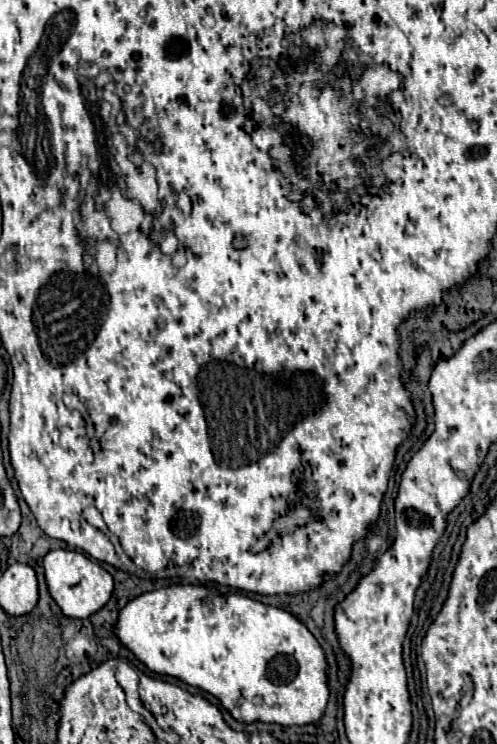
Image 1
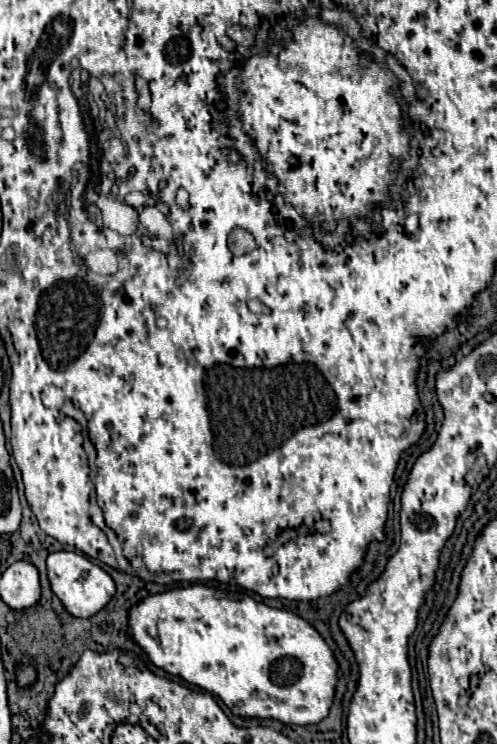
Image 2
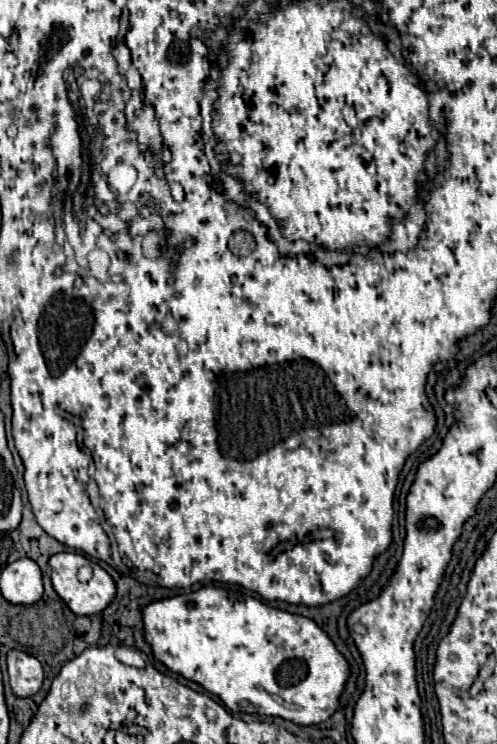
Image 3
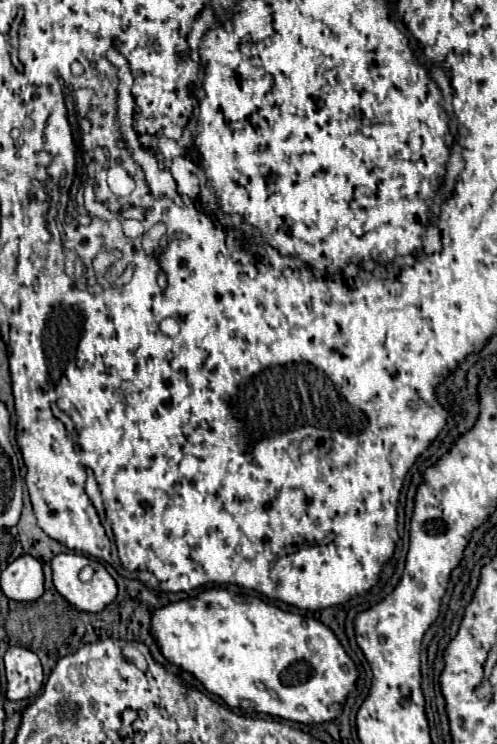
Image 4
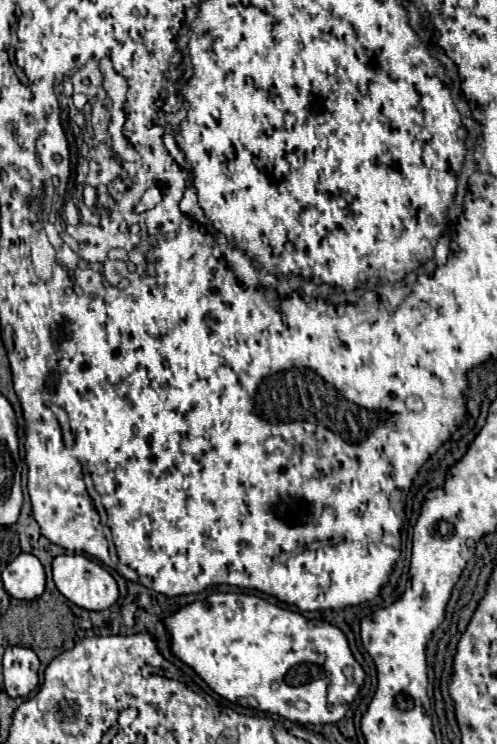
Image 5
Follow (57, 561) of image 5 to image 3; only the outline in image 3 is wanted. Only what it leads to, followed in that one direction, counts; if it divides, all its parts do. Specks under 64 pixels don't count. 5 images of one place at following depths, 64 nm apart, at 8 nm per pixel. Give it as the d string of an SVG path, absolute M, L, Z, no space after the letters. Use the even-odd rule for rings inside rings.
M60 552L60 554L54 554L54 556L50 558L50 568L52 568L52 574L50 574L50 576L52 576L54 590L56 590L58 596L70 606L70 610L72 610L74 614L80 614L80 616L98 614L98 612L102 612L102 610L114 600L114 596L116 596L116 584L114 584L114 580L110 578L110 574L108 574L104 568L100 568L96 562L88 560L88 558L82 556L82 554L76 554L76 552ZM86 564L90 564L90 566L94 568L94 576L92 576L90 582L82 584L76 576L78 576L78 568L82 568L82 566L86 566Z

